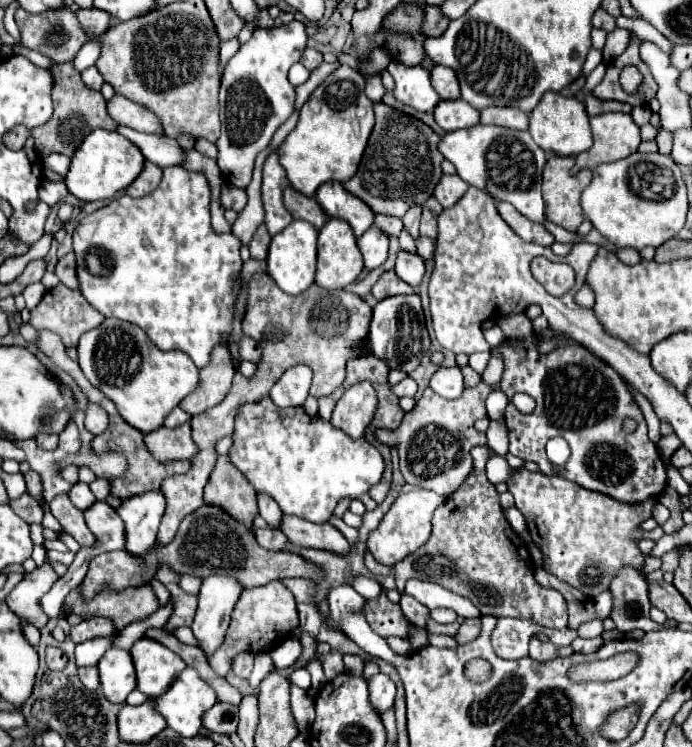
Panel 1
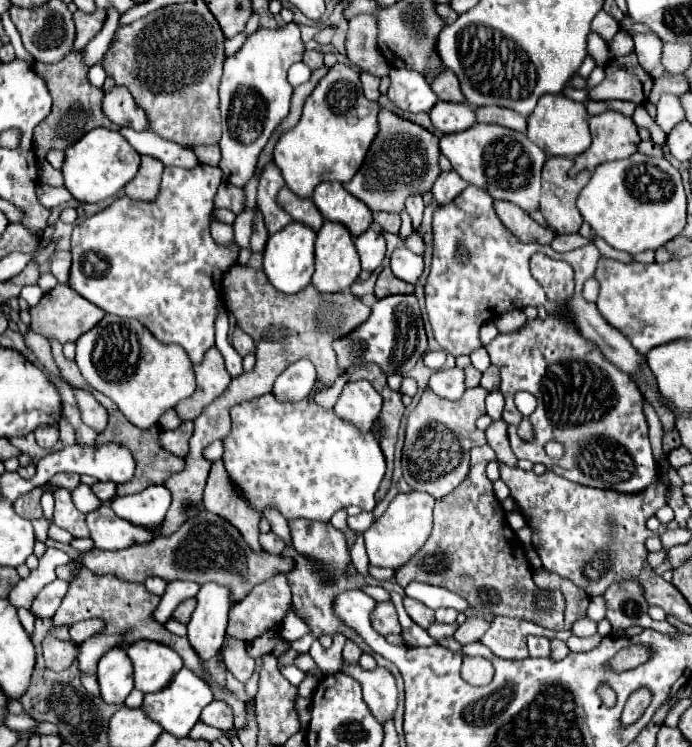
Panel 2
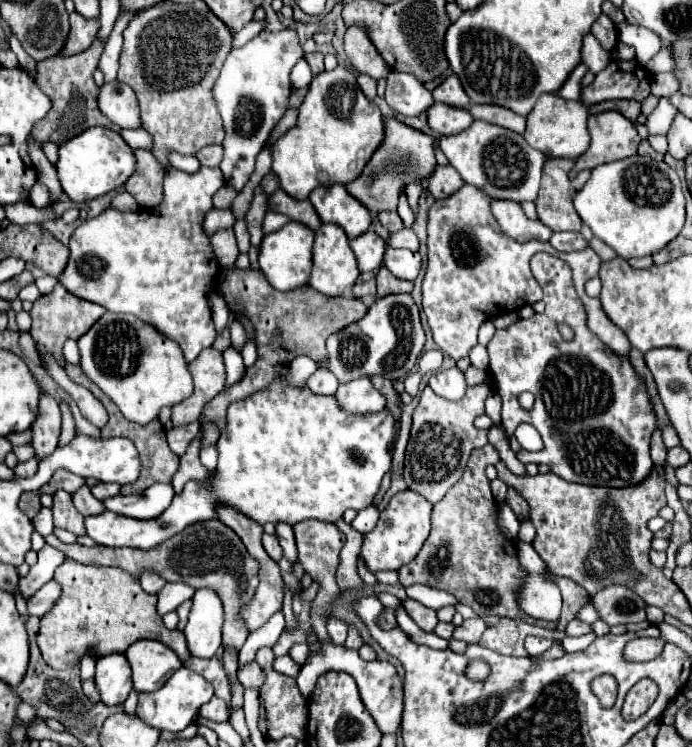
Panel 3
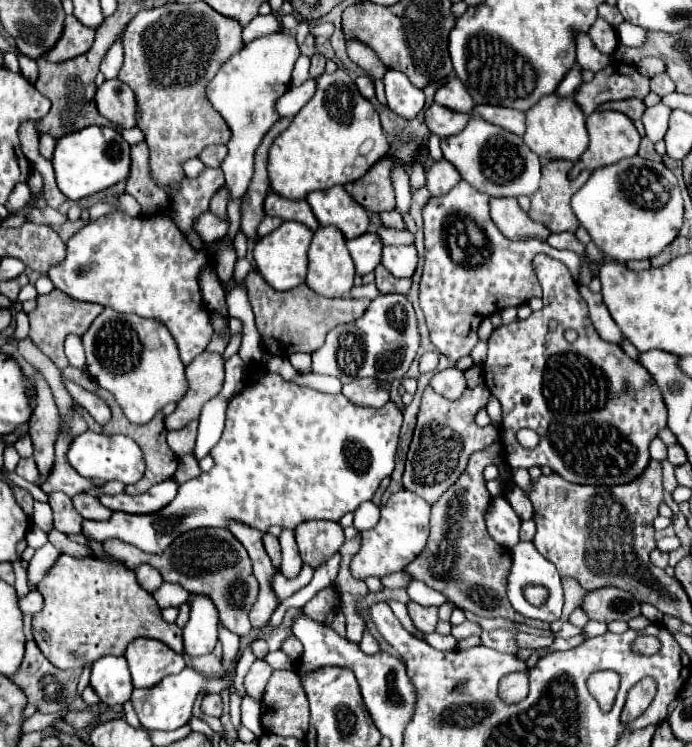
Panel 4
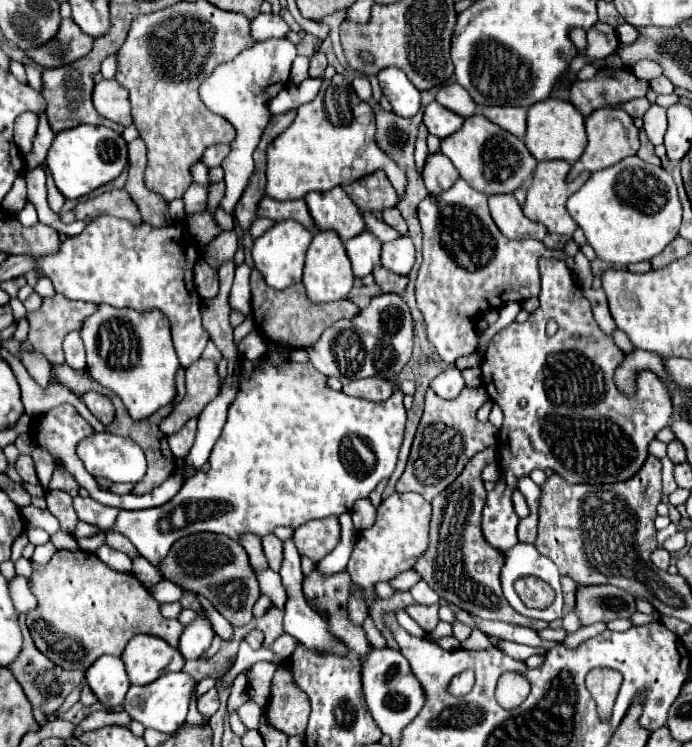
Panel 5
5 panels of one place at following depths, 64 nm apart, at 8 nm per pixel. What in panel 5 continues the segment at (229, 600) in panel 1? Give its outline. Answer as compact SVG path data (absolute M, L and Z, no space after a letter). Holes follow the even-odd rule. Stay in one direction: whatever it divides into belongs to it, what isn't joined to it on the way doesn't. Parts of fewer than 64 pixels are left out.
M200 614L192 624L186 626L186 630L180 636L178 650L184 656L184 660L198 660L212 644L214 630L210 628L204 614Z

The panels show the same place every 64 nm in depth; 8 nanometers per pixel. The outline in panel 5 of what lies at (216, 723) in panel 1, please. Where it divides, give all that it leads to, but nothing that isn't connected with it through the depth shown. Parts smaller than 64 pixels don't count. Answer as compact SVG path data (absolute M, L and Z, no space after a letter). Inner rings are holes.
M212 688L212 690L208 690L206 694L202 694L200 698L198 698L198 710L200 710L200 714L204 716L204 718L210 718L216 710L218 710L218 692L216 692L216 688Z

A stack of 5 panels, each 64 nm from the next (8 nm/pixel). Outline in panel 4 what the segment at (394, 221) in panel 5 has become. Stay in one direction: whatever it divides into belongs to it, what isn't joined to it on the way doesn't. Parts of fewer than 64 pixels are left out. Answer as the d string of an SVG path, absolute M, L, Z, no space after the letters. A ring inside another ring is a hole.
M390 210L390 212L382 212L380 214L380 220L384 226L390 226L390 228L396 228L396 230L406 230L406 224L400 216L398 210Z

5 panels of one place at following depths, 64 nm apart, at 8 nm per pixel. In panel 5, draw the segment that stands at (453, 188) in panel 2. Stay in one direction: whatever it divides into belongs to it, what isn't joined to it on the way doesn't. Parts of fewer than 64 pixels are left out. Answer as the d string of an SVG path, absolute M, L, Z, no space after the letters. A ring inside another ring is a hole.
M436 152L428 154L422 178L430 194L440 194L442 190L448 190L454 184L454 180L458 178L458 170L450 162L450 158L446 158L442 152Z

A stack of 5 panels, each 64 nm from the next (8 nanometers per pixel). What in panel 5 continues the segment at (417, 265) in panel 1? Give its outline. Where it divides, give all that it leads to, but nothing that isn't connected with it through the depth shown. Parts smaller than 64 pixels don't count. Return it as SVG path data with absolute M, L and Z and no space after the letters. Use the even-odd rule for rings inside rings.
M402 236L402 238L396 238L392 242L382 244L382 266L396 272L396 274L408 276L408 272L414 266L412 240L408 236Z

